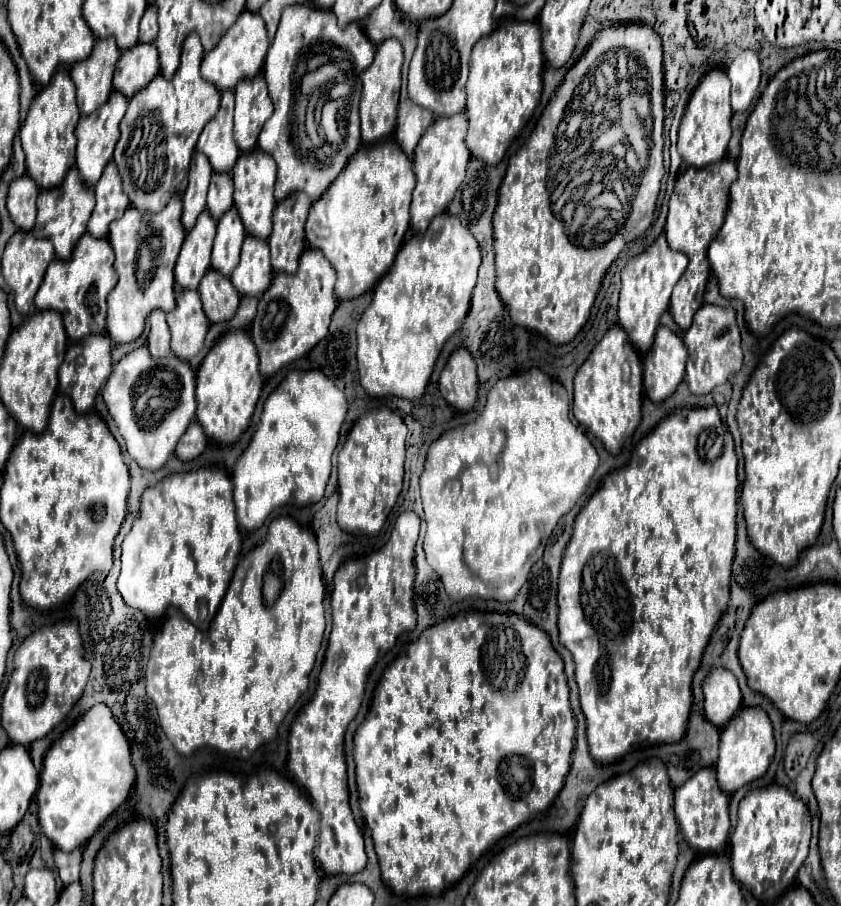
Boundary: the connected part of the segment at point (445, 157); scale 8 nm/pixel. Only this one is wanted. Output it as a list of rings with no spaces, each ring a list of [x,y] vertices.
[[[459,112],[451,118],[437,118],[429,128],[427,134],[419,140],[419,146],[415,148],[415,176],[417,186],[413,192],[413,204],[411,204],[411,228],[415,232],[421,232],[429,226],[431,218],[435,214],[443,214],[447,210],[447,204],[455,196],[459,184],[465,178],[465,170],[469,164],[469,150],[465,146],[465,134],[467,134],[467,116],[465,112]]]

